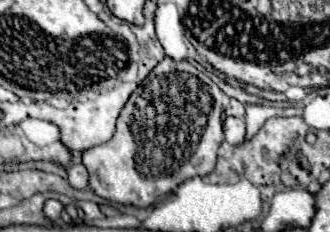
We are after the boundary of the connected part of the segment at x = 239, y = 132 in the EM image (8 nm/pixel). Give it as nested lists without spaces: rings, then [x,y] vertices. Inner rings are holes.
[[[226,118],[224,120],[224,138],[228,144],[242,144],[246,134],[246,126],[242,118]]]

